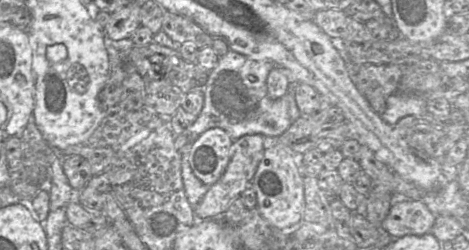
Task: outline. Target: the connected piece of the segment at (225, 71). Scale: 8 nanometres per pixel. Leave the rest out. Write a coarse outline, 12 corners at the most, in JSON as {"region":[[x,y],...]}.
{"region":[[232,50],[209,72],[189,140],[281,136],[302,114],[296,82],[268,95],[273,62]]}

